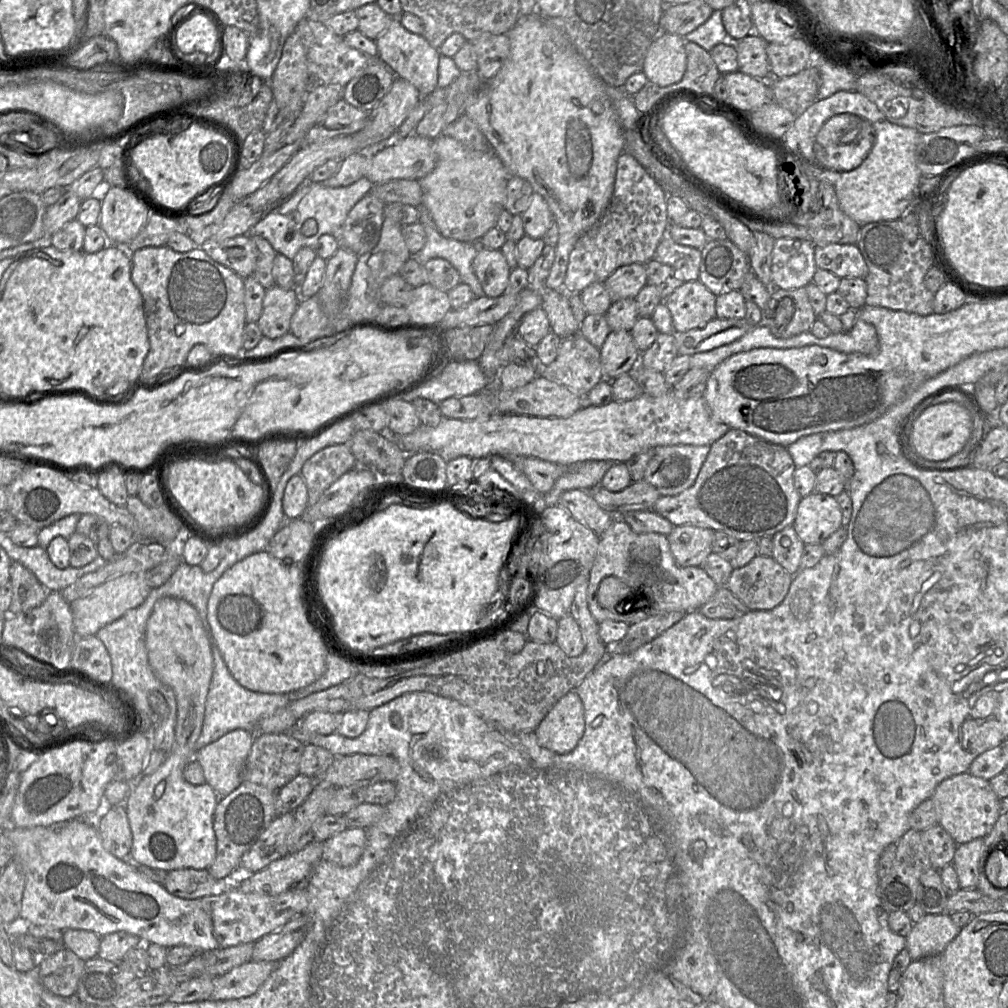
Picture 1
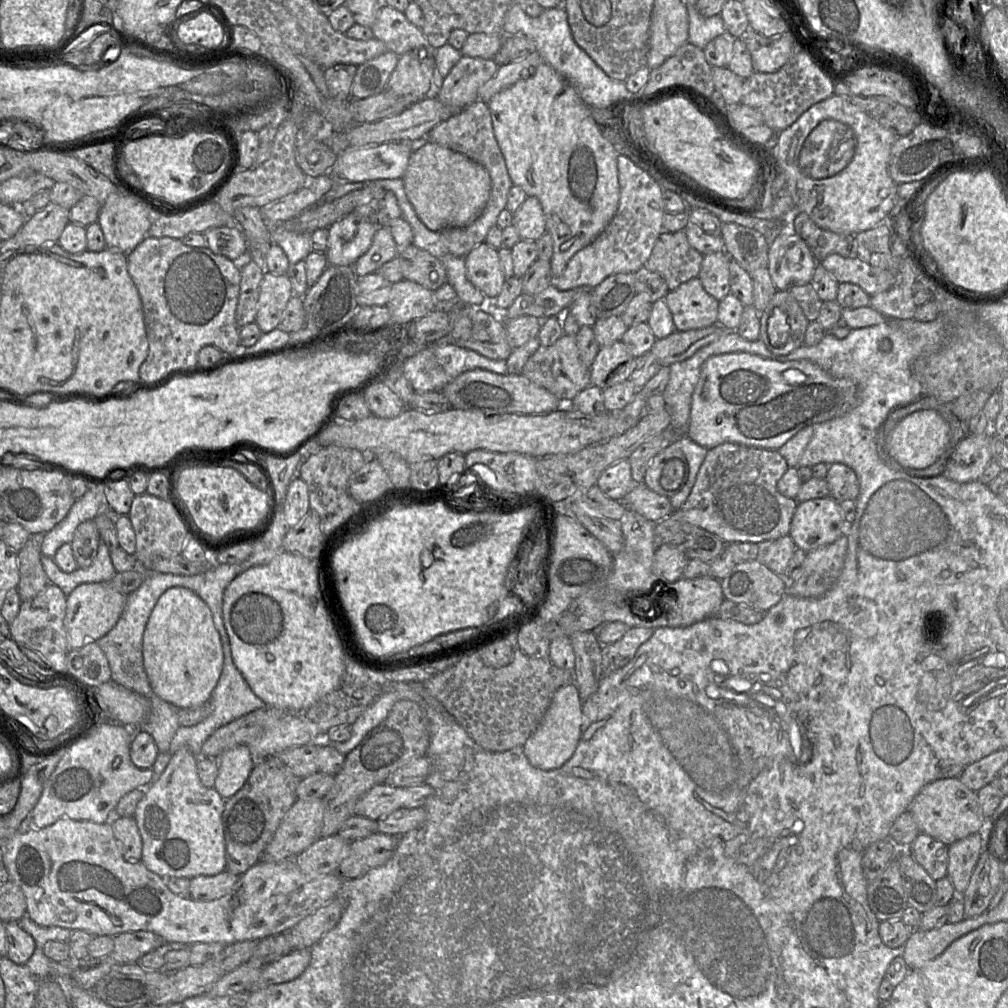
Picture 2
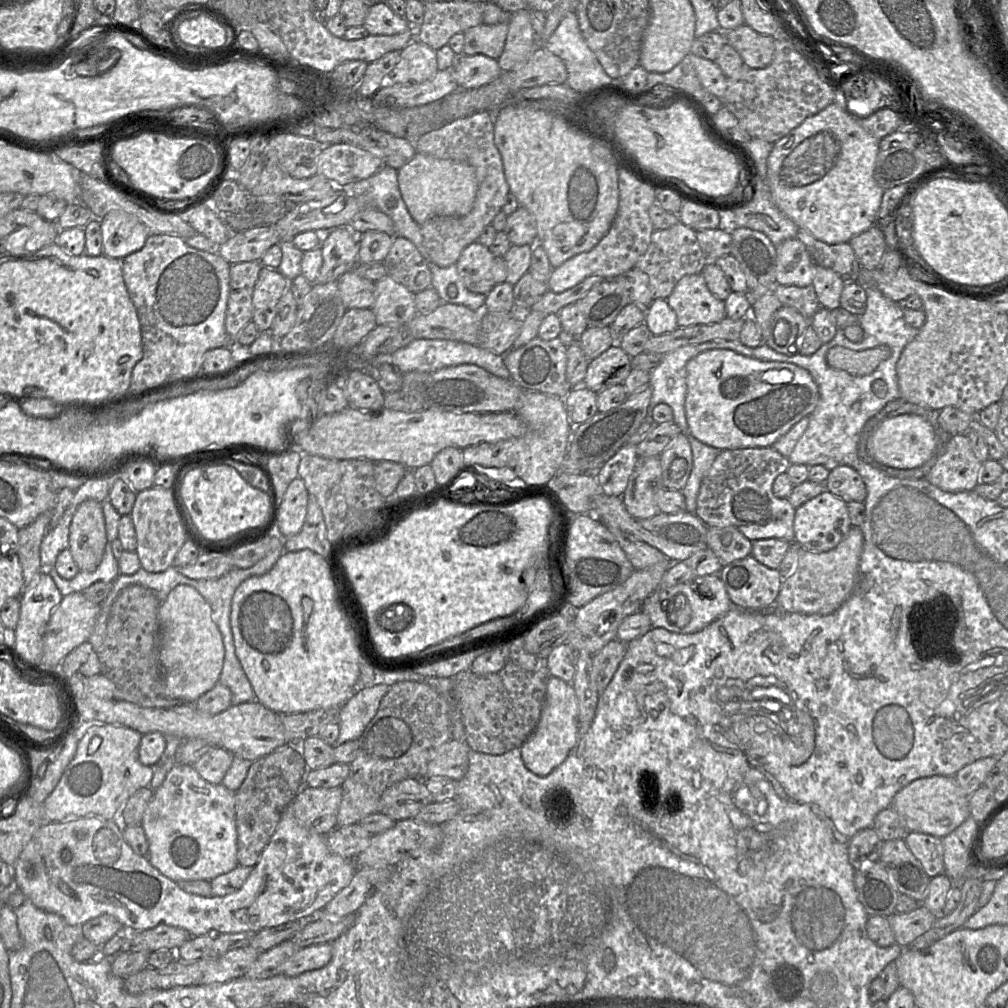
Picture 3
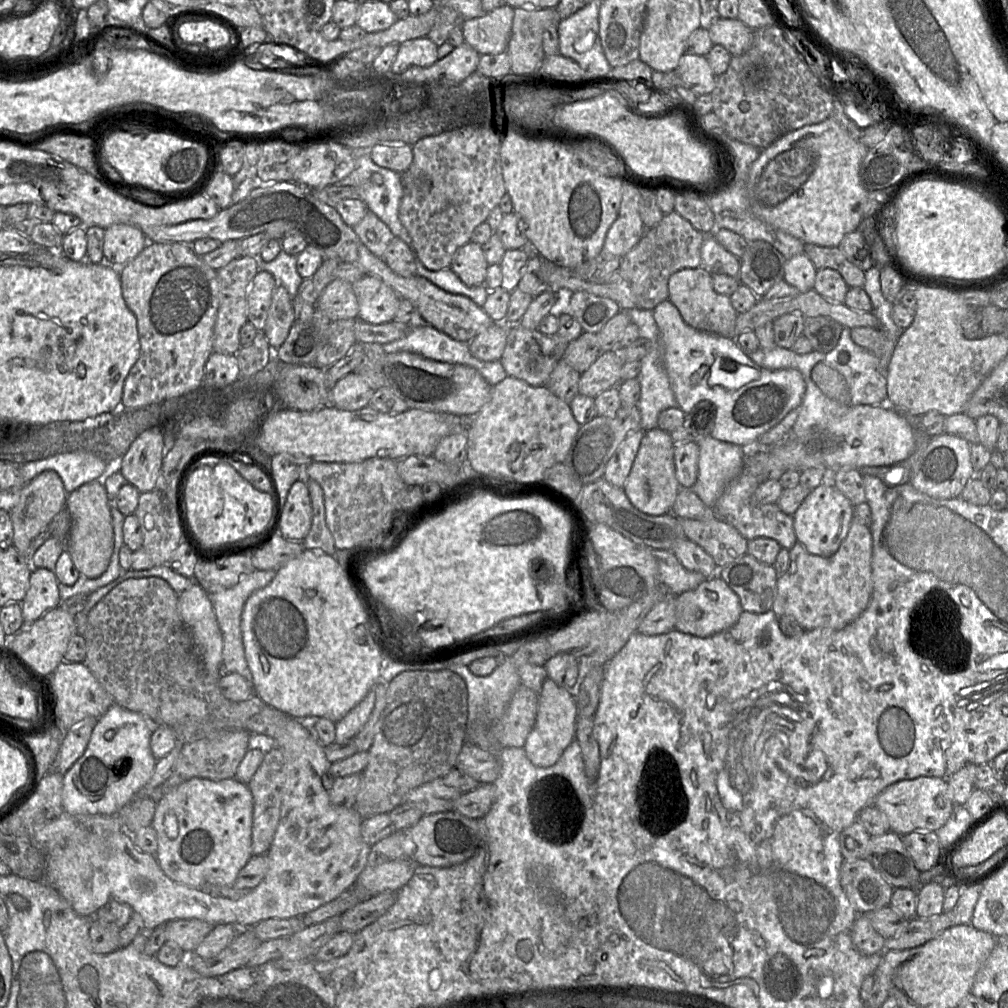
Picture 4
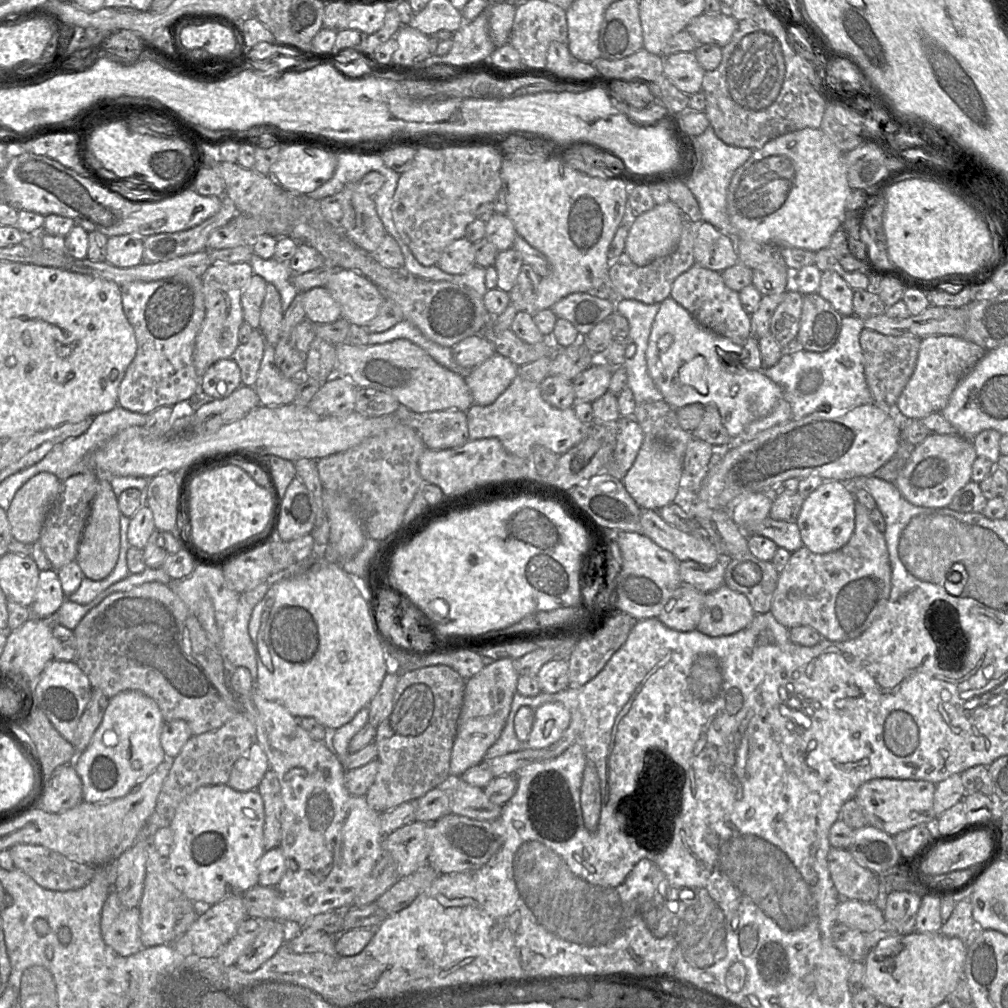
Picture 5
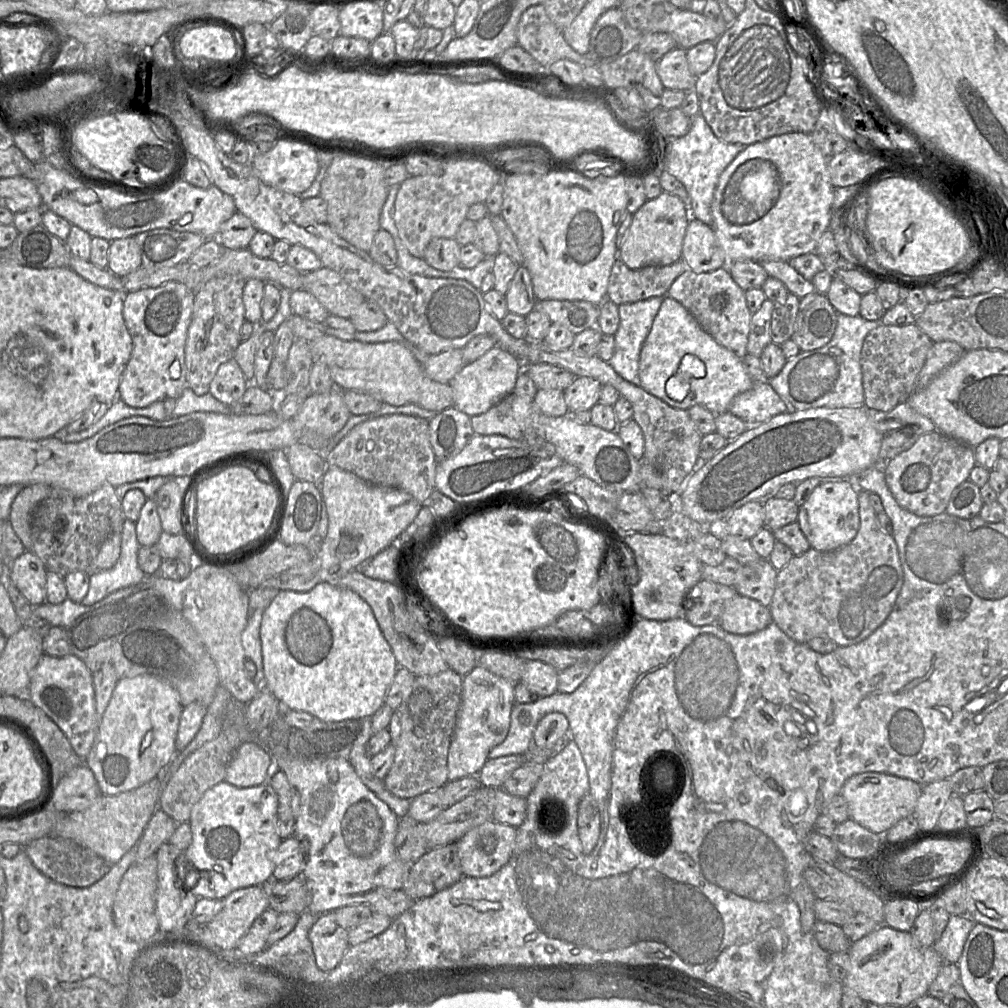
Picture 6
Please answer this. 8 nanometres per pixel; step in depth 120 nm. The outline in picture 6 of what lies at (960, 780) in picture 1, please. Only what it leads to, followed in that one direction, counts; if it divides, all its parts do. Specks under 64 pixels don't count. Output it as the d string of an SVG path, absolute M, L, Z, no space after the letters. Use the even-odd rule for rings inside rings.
M863 772L850 776L840 795L848 803L850 819L878 835L884 835L899 820L913 816L922 788L909 778L883 772Z

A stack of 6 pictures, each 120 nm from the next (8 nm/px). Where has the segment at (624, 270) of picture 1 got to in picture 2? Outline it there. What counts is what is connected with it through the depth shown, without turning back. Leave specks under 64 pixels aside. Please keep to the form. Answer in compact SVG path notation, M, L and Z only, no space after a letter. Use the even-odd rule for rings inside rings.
M634 273L610 275L591 290L593 313L597 319L621 316L636 294Z

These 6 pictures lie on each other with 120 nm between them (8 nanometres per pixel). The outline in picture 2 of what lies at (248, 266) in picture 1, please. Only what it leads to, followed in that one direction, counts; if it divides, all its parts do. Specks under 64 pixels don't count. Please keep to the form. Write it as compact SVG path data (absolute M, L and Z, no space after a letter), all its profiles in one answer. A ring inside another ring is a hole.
M237 226L212 228L204 233L206 247L234 262L247 258L247 241Z

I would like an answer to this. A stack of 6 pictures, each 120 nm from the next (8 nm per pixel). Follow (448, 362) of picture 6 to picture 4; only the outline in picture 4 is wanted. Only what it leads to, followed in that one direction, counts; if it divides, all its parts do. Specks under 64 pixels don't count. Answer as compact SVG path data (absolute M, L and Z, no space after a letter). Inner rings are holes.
M494 322L481 330L470 342L470 353L482 361L500 360L507 342L508 324Z

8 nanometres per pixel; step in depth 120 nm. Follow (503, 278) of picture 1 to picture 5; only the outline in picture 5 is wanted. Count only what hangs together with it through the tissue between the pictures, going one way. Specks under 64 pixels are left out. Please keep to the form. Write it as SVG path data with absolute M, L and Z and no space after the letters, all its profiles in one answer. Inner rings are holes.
M465 237L450 243L441 253L436 266L448 274L464 274L475 264L473 243Z

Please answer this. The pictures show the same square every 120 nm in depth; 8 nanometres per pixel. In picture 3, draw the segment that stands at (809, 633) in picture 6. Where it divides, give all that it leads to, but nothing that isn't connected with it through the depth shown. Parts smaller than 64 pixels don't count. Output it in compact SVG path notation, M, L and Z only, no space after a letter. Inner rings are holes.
M855 526L835 548L827 552L810 552L797 545L797 568L791 576L783 579L774 606L782 612L805 615L828 615L838 610L851 596L858 582L863 544L863 532Z

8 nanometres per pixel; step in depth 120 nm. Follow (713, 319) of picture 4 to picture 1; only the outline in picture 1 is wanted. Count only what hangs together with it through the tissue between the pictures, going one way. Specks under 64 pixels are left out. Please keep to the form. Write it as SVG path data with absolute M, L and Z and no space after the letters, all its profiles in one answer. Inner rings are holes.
M699 280L684 282L664 300L674 332L703 328L716 318L716 297Z

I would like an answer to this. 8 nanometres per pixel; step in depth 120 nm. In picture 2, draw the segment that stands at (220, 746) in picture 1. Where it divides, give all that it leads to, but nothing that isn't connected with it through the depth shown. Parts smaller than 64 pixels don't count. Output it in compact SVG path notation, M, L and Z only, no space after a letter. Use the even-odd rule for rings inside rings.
M247 744L225 750L216 759L218 775L214 788L227 800L243 787L257 761L252 758Z

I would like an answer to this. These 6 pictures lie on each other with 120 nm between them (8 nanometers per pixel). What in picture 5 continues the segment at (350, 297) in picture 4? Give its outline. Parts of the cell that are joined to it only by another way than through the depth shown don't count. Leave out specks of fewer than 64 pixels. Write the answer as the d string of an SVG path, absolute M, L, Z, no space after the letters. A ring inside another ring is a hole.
M326 287L303 292L303 308L306 318L315 324L333 323L341 318L341 308Z

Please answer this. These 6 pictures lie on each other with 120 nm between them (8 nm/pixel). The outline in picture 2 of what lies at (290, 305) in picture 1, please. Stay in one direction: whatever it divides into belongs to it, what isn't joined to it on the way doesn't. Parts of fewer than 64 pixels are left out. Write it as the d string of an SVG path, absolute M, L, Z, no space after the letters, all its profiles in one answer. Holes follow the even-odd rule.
M265 272L260 283L258 310L255 323L262 333L278 328L288 301L294 295L287 275Z

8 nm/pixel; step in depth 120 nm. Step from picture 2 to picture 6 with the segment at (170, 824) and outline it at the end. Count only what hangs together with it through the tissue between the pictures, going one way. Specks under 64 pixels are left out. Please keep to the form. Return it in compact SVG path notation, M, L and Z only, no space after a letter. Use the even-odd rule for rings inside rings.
M223 780L205 791L201 799L191 810L191 816L188 823L192 831L192 842L184 850L184 855L188 863L190 863L190 865L197 871L197 882L194 886L191 884L191 890L198 898L224 899L229 893L238 888L261 885L272 879L275 867L272 861L272 855L282 842L282 839L278 834L278 805L278 796L272 786L268 783L251 787L237 787Z

